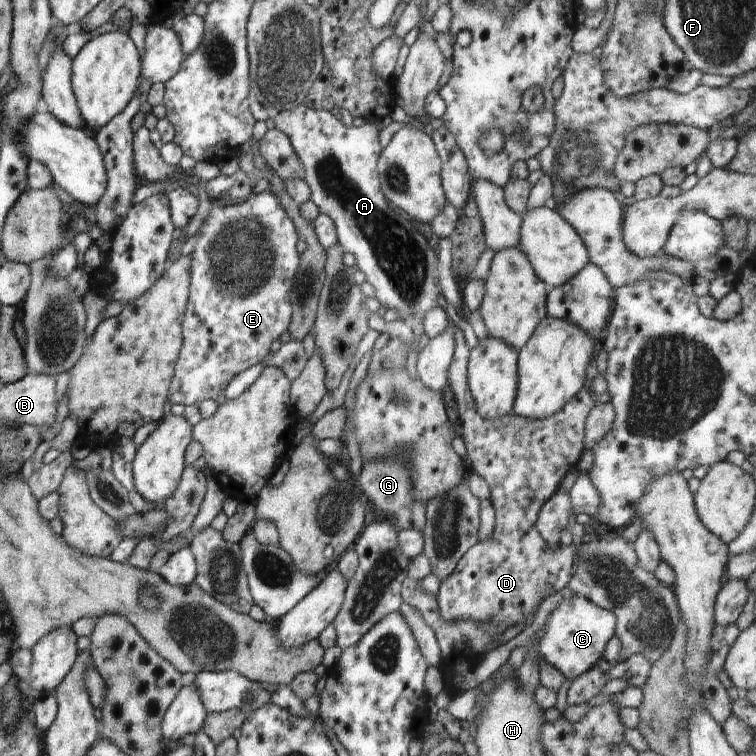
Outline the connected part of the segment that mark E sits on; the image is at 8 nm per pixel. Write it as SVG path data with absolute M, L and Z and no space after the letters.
M270 190L263 192L250 193L248 198L239 203L218 203L211 201L208 215L205 218L203 225L199 228L198 238L194 242L194 250L191 252L191 267L190 267L190 290L188 304L183 316L182 336L183 343L175 362L175 371L169 386L168 398L172 404L200 404L203 400L217 400L220 391L225 389L234 376L240 372L250 368L261 362L261 360L270 352L270 345L273 340L287 330L287 326L291 317L291 304L289 294L291 292L291 284L295 277L295 272L300 260L300 250L302 246L302 238L299 236L294 223L289 219L284 207L280 204L277 196Z

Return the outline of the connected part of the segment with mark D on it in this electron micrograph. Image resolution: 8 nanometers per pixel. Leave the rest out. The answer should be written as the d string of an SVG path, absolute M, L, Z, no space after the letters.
M450 321L448 329L455 338L455 351L452 364L449 366L447 380L455 396L459 419L462 424L462 440L464 440L470 466L473 472L481 476L490 489L489 499L495 510L495 526L491 537L485 542L471 546L456 563L454 572L440 583L437 593L437 610L439 617L450 623L473 621L483 625L488 635L502 634L509 626L526 624L523 630L531 625L533 616L539 605L550 594L560 592L570 582L576 569L578 556L578 540L568 546L560 545L554 551L540 536L535 527L538 513L544 503L560 489L560 480L568 472L576 469L578 459L586 449L584 446L585 420L595 405L597 397L587 385L580 389L564 406L562 410L543 419L529 419L508 413L492 419L482 418L477 413L473 396L467 381L467 362L469 361L468 346L463 332Z

